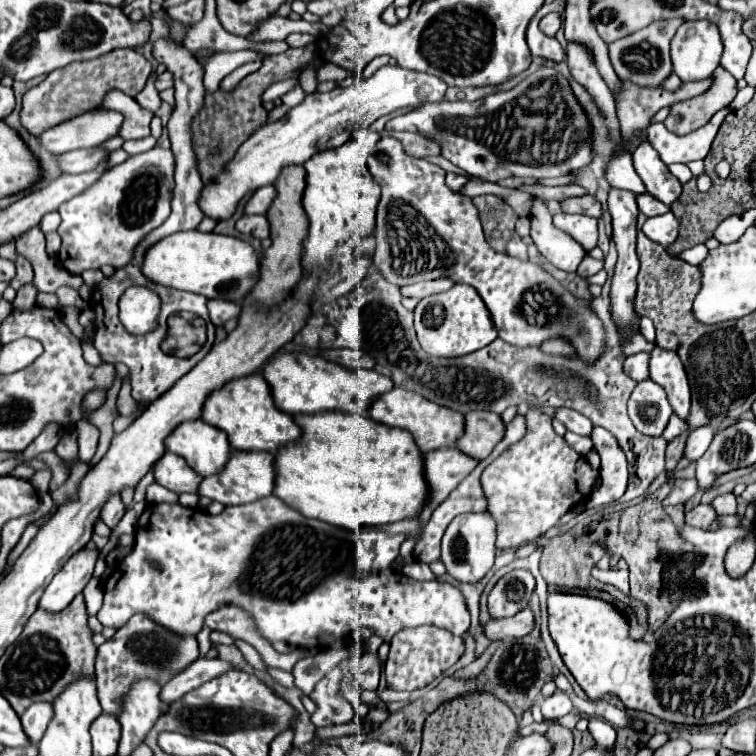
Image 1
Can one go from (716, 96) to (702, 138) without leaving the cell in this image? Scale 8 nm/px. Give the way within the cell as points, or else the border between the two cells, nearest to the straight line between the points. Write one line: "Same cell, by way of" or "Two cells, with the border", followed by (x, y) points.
Two cells, with the border (663, 122), (670, 132), (683, 136), (708, 124), (716, 112), (729, 107)

